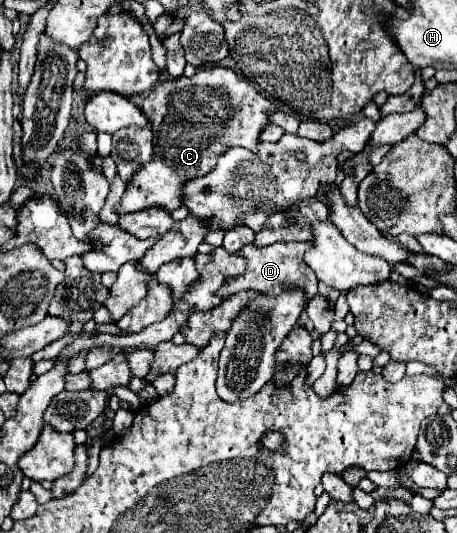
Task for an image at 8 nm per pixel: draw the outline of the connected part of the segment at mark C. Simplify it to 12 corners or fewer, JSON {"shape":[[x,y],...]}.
{"shape":[[227,67],[159,81],[141,105],[155,155],[119,213],[175,211],[279,111]]}

